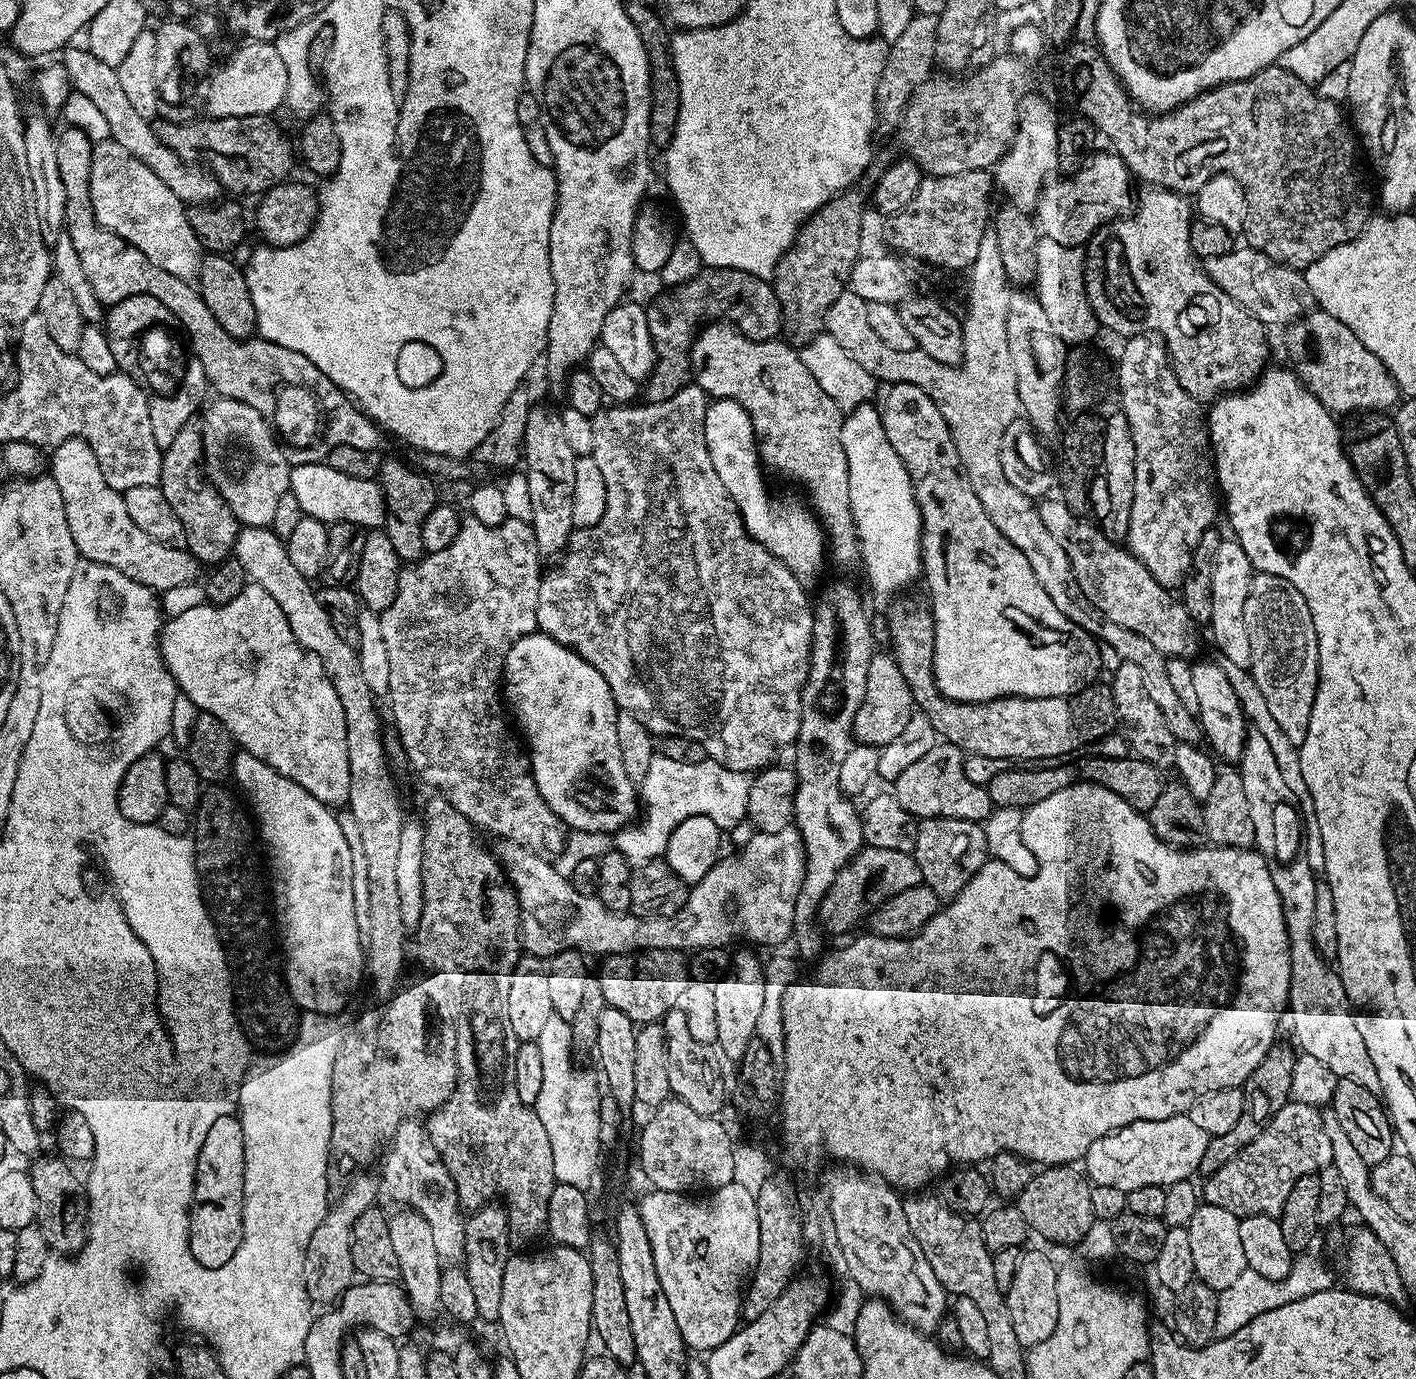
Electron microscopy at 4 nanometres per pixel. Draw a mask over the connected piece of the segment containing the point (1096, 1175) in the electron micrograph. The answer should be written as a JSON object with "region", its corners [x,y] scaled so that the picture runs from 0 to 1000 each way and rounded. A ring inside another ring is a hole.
{"region":[[[838,808],[823,812],[804,812],[775,825],[766,838],[764,847],[772,859],[787,860],[795,865],[810,859],[824,860],[845,852],[854,826],[852,819],[840,814]]]}

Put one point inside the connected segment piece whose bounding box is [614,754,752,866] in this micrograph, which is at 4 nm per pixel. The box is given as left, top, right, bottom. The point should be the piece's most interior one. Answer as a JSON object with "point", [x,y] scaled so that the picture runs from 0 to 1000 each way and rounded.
{"point":[474,574]}

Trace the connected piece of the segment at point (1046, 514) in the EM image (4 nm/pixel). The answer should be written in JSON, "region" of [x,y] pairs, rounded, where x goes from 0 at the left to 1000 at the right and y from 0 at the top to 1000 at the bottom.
{"region":[[[737,361],[734,363],[733,368],[736,379],[739,379],[739,384],[753,399],[753,405],[756,405],[756,410],[758,413],[758,419],[767,431],[767,434],[784,451],[790,451],[790,454],[795,454],[795,457],[801,457],[801,460],[806,460],[821,474],[823,477],[842,477],[845,473],[845,461],[842,459],[843,451],[839,447],[835,437],[826,427],[822,426],[816,421],[816,418],[809,413],[809,410],[804,404],[799,402],[796,397],[785,392],[776,382],[770,380],[770,376],[760,374],[751,366],[751,362]]]}

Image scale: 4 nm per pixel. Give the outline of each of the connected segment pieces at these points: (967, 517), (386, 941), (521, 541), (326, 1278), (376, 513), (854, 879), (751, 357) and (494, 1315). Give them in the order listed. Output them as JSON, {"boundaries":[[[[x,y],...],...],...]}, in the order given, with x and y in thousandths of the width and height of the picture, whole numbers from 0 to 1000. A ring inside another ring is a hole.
{"boundaries":[[[[631,278],[621,296],[621,302],[629,318],[629,323],[637,332],[647,357],[651,387],[650,405],[651,421],[655,423],[655,432],[660,448],[660,480],[658,488],[662,500],[677,511],[692,511],[708,505],[725,507],[756,505],[770,497],[777,487],[778,468],[764,454],[751,450],[709,450],[709,394],[711,390],[696,376],[694,364],[685,355],[681,346],[674,318],[665,303],[665,297],[648,280]]],[[[170,382],[167,389],[165,404],[171,409],[174,420],[188,428],[188,431],[196,437],[196,442],[202,445],[202,451],[205,451],[208,463],[215,473],[227,480],[227,486],[230,492],[233,492],[233,497],[236,497],[239,509],[242,509],[242,518],[244,518],[244,550],[247,550],[247,576],[244,586],[250,590],[254,603],[261,648],[261,677],[258,680],[257,703],[259,713],[263,713],[263,718],[270,724],[276,723],[283,713],[285,681],[290,679],[290,674],[284,669],[279,634],[287,590],[282,587],[282,579],[274,558],[271,534],[268,532],[268,521],[266,518],[266,505],[263,505],[261,497],[258,497],[256,480],[253,480],[251,471],[242,466],[233,446],[225,438],[221,421],[212,416],[209,407],[205,405],[203,394],[191,382]]],[[[333,376],[328,376],[323,384],[323,390],[321,390],[321,393],[318,393],[318,396],[315,399],[302,401],[296,406],[283,411],[281,431],[278,431],[278,437],[275,437],[274,442],[268,445],[268,448],[270,463],[273,466],[273,475],[275,477],[275,497],[273,507],[277,508],[277,522],[280,524],[282,540],[285,542],[285,545],[288,547],[292,558],[305,571],[305,573],[314,577],[321,584],[321,587],[323,587],[323,590],[329,592],[337,601],[343,600],[343,603],[354,606],[352,608],[354,610],[368,612],[381,621],[393,622],[398,615],[400,598],[394,593],[394,590],[391,590],[391,587],[388,587],[386,579],[383,579],[376,563],[376,553],[374,546],[369,542],[368,537],[367,540],[362,534],[362,531],[359,529],[358,524],[356,523],[357,511],[355,510],[353,497],[356,489],[356,478],[360,468],[367,462],[379,458],[379,443],[380,442],[380,428],[383,417],[381,408],[383,408],[383,404],[379,395],[377,384],[372,376],[357,376],[354,380],[351,380],[350,383]]],[[[251,851],[248,854],[249,856],[246,859],[246,862],[244,863],[243,865],[241,866],[240,868],[237,868],[236,872],[232,875],[232,880],[230,880],[230,883],[227,883],[227,889],[225,889],[225,892],[222,892],[221,896],[219,898],[219,904],[216,904],[216,918],[215,919],[215,932],[216,933],[216,935],[218,936],[218,941],[220,942],[221,946],[226,947],[226,946],[229,946],[228,947],[234,947],[239,943],[240,941],[243,939],[243,936],[245,934],[249,933],[250,929],[252,927],[253,923],[251,919],[250,918],[250,909],[249,909],[249,896],[250,895],[250,886],[253,886],[253,883],[256,883],[256,880],[258,880],[258,877],[261,877],[266,872],[266,867],[269,867],[270,859],[266,855],[265,852],[263,853],[254,853],[255,851]]],[[[226,334],[207,337],[204,340],[203,353],[218,376],[226,377],[230,381],[249,379],[256,384],[267,384],[271,381],[271,359],[266,348],[246,347]]],[[[611,613],[593,632],[592,637],[589,637],[586,645],[583,645],[578,662],[578,672],[583,677],[588,676],[590,679],[606,672],[607,670],[608,672],[613,662],[617,661],[623,654],[637,648],[637,645],[643,645],[643,642],[648,642],[652,640],[651,631],[648,631],[648,625],[644,618]]],[[[503,234],[499,236],[494,239],[492,245],[489,249],[489,272],[490,278],[497,284],[501,289],[506,290],[518,290],[521,292],[521,294],[524,294],[524,297],[527,297],[527,300],[530,300],[530,306],[531,307],[531,313],[534,316],[534,321],[537,326],[537,336],[543,343],[549,342],[554,348],[560,348],[562,351],[568,353],[567,359],[569,360],[570,365],[576,373],[577,377],[579,378],[579,382],[582,384],[583,389],[583,397],[586,401],[586,406],[590,409],[602,409],[607,406],[607,391],[605,387],[605,379],[603,379],[603,373],[600,373],[600,344],[597,338],[597,326],[595,323],[595,318],[593,313],[595,312],[595,306],[596,302],[593,295],[589,292],[589,289],[586,289],[586,286],[583,286],[583,283],[581,283],[581,280],[578,280],[578,277],[575,277],[575,271],[572,271],[572,268],[569,268],[569,265],[565,262],[565,256],[559,249],[554,248],[553,246],[547,247],[530,247],[523,242],[520,238],[516,235],[511,234]]],[[[350,872],[335,877],[328,885],[326,919],[335,938],[335,944],[338,946],[338,955],[340,958],[352,958],[355,950],[355,927],[357,924],[357,915],[359,910],[360,897],[358,878]]]]}

